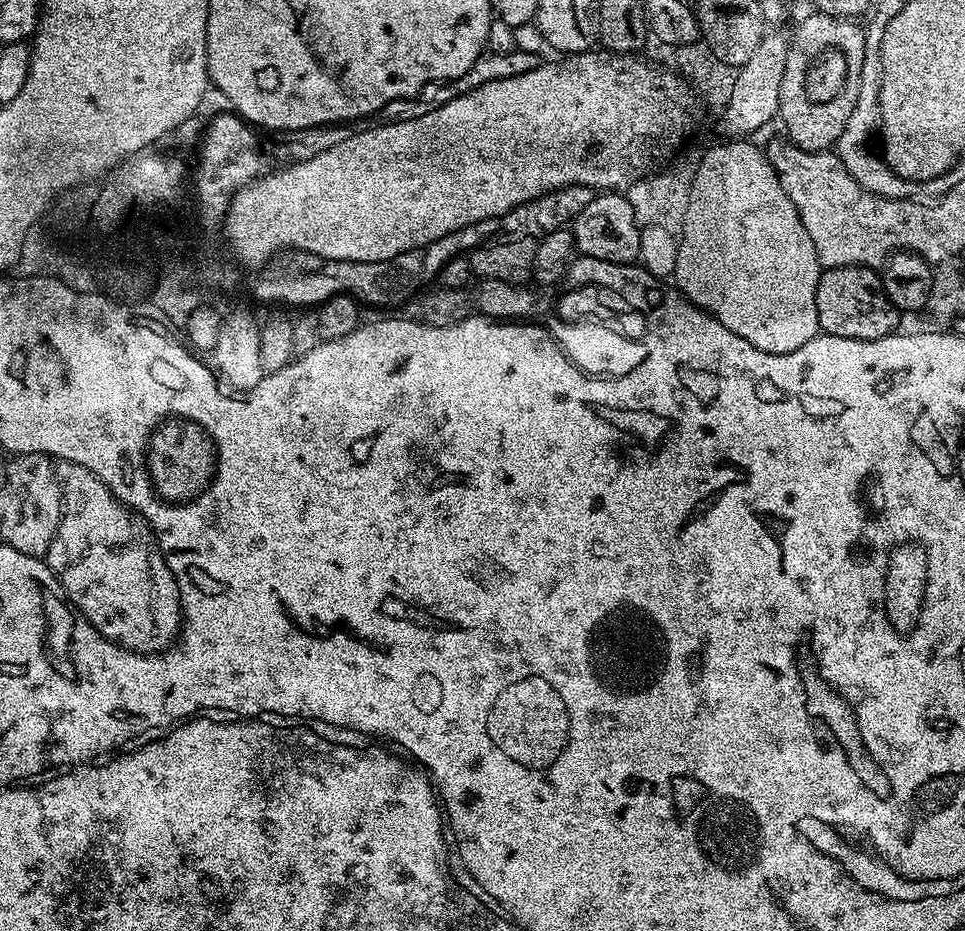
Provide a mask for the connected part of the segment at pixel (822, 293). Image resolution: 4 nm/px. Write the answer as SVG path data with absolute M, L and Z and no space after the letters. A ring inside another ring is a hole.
M871 267L830 268L820 273L816 305L818 322L829 336L854 338L855 340L877 340L893 335L897 331L898 309L884 292L884 282Z

